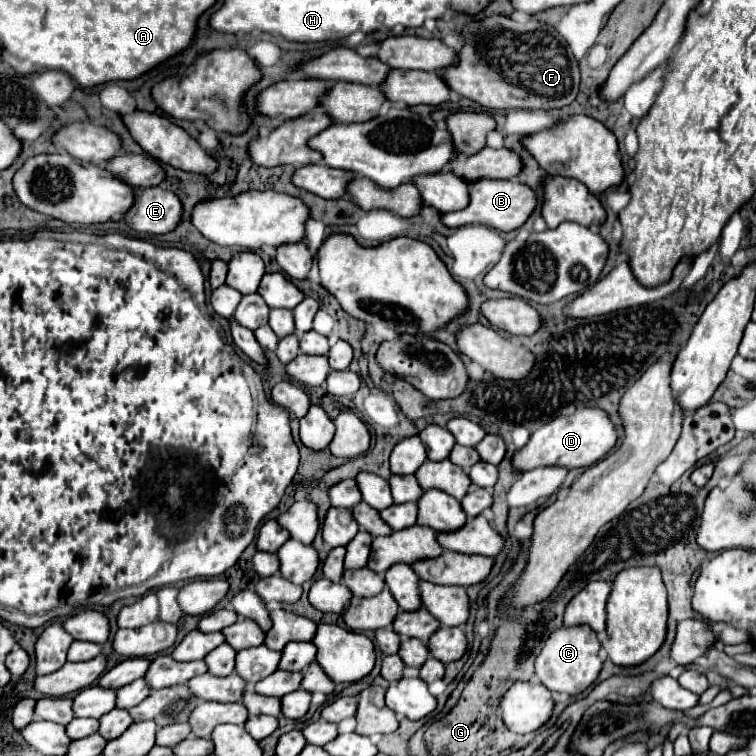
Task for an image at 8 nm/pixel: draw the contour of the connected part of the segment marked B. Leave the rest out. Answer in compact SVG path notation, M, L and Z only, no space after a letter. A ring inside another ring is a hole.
M480 179L476 183L470 183L470 205L466 209L446 213L442 215L442 223L446 227L462 227L470 223L480 223L494 227L498 231L514 231L526 223L526 219L532 215L532 211L538 205L536 193L518 181L498 181L498 179Z

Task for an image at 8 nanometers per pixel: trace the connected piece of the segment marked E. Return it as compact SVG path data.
M148 187L148 189L134 189L136 201L134 207L126 213L126 223L138 233L152 233L152 235L166 235L174 231L182 219L182 203L172 191L164 191L162 187Z

